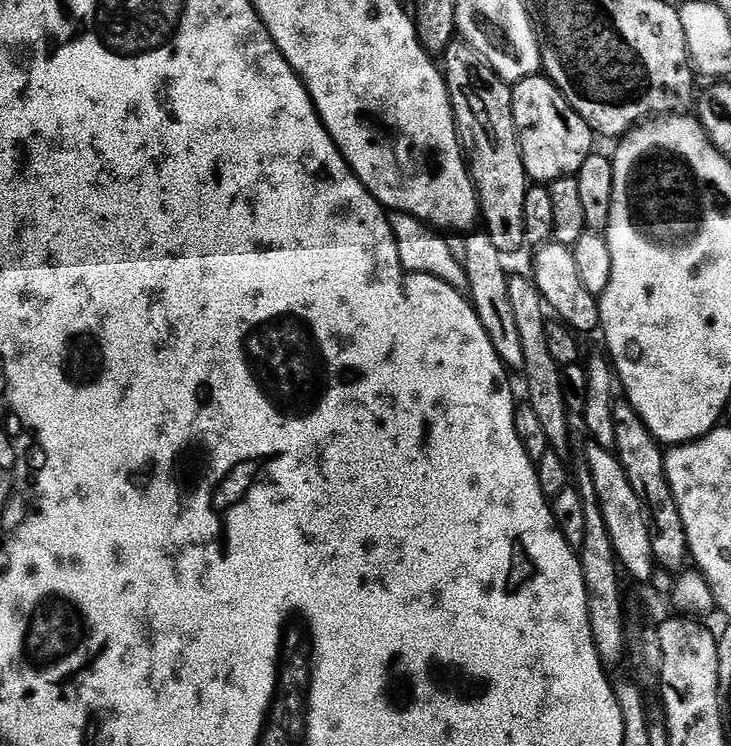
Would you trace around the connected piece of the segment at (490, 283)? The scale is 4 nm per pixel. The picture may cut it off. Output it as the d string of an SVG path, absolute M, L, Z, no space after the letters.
M476 230L467 237L464 244L462 263L464 271L468 273L467 287L472 288L470 299L476 305L476 313L486 326L486 334L490 334L490 342L500 356L501 362L509 369L523 369L526 354L522 354L522 337L518 334L518 325L514 322L514 310L510 306L508 293L509 273L504 273L502 253L496 249L494 242L488 237L487 231Z

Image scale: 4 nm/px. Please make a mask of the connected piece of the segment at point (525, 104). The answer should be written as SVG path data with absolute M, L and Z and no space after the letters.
M537 74L515 81L512 88L512 113L529 181L548 186L564 176L576 176L582 162L593 155L592 128L584 121L585 113L575 108L571 99L564 96L547 75Z

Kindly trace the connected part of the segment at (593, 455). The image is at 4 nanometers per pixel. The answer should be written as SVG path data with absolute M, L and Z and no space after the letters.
M589 443L583 458L594 480L594 487L598 492L602 515L606 520L606 530L609 531L610 542L616 552L619 567L629 572L636 580L648 582L652 577L654 561L650 546L650 530L648 529L648 513L644 511L638 494L634 494L634 486L630 486L630 478L626 478L626 470L622 466L619 456L610 448L601 444Z

